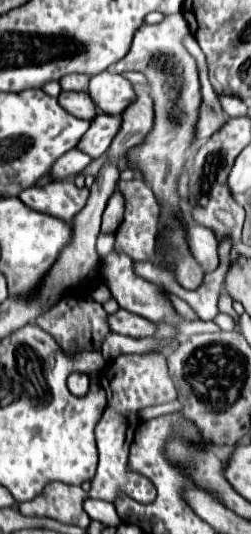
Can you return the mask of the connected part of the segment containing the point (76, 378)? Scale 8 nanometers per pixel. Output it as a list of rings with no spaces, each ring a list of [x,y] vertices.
[[[71,373],[69,375],[69,391],[77,397],[85,395],[89,391],[89,377],[85,373]]]

